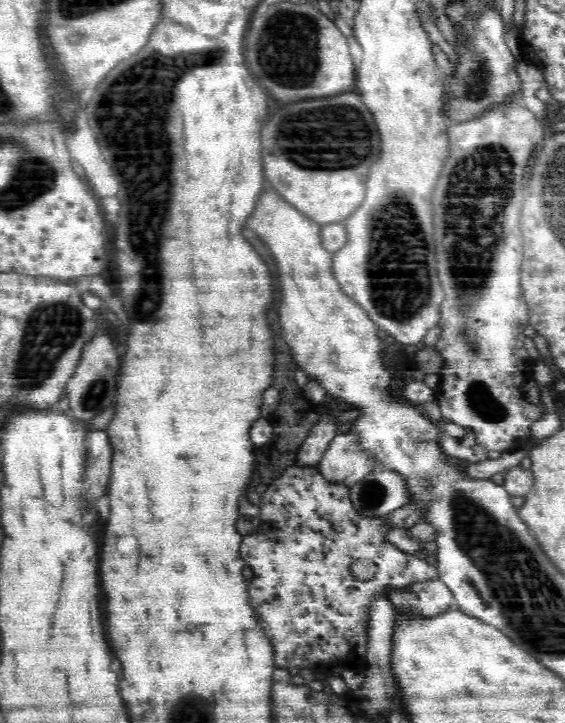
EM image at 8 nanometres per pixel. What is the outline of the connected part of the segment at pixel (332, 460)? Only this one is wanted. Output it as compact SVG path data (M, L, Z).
M338 432L322 455L320 471L326 479L350 487L382 467L380 455L369 449L362 432Z

